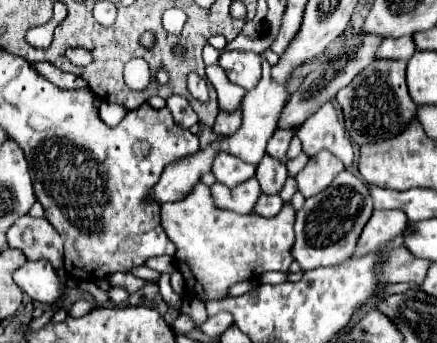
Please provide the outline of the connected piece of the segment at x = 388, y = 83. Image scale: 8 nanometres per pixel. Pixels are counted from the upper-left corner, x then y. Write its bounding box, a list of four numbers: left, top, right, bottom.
[336,60,416,146]

